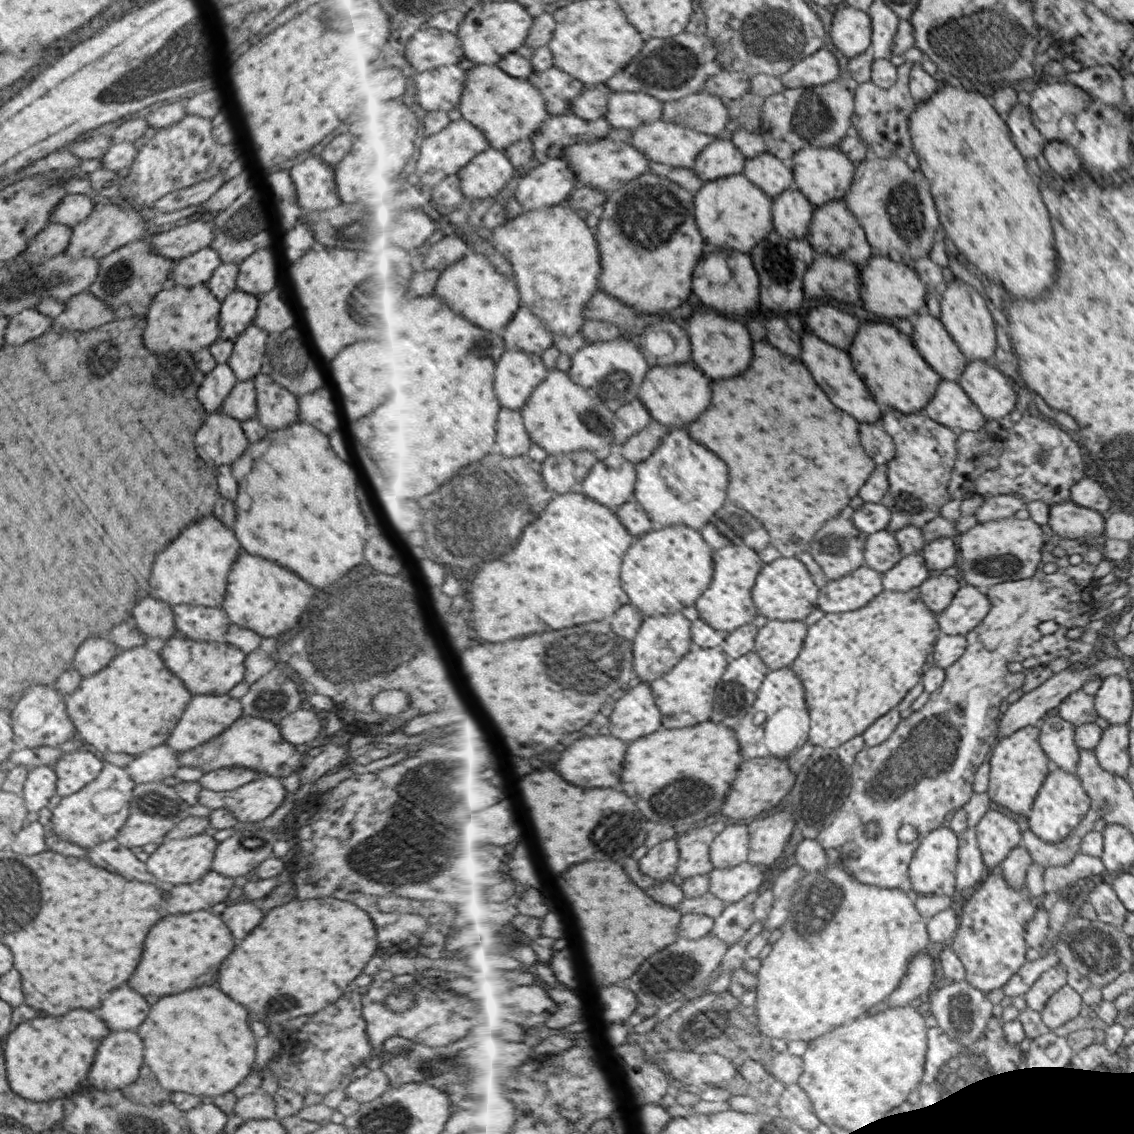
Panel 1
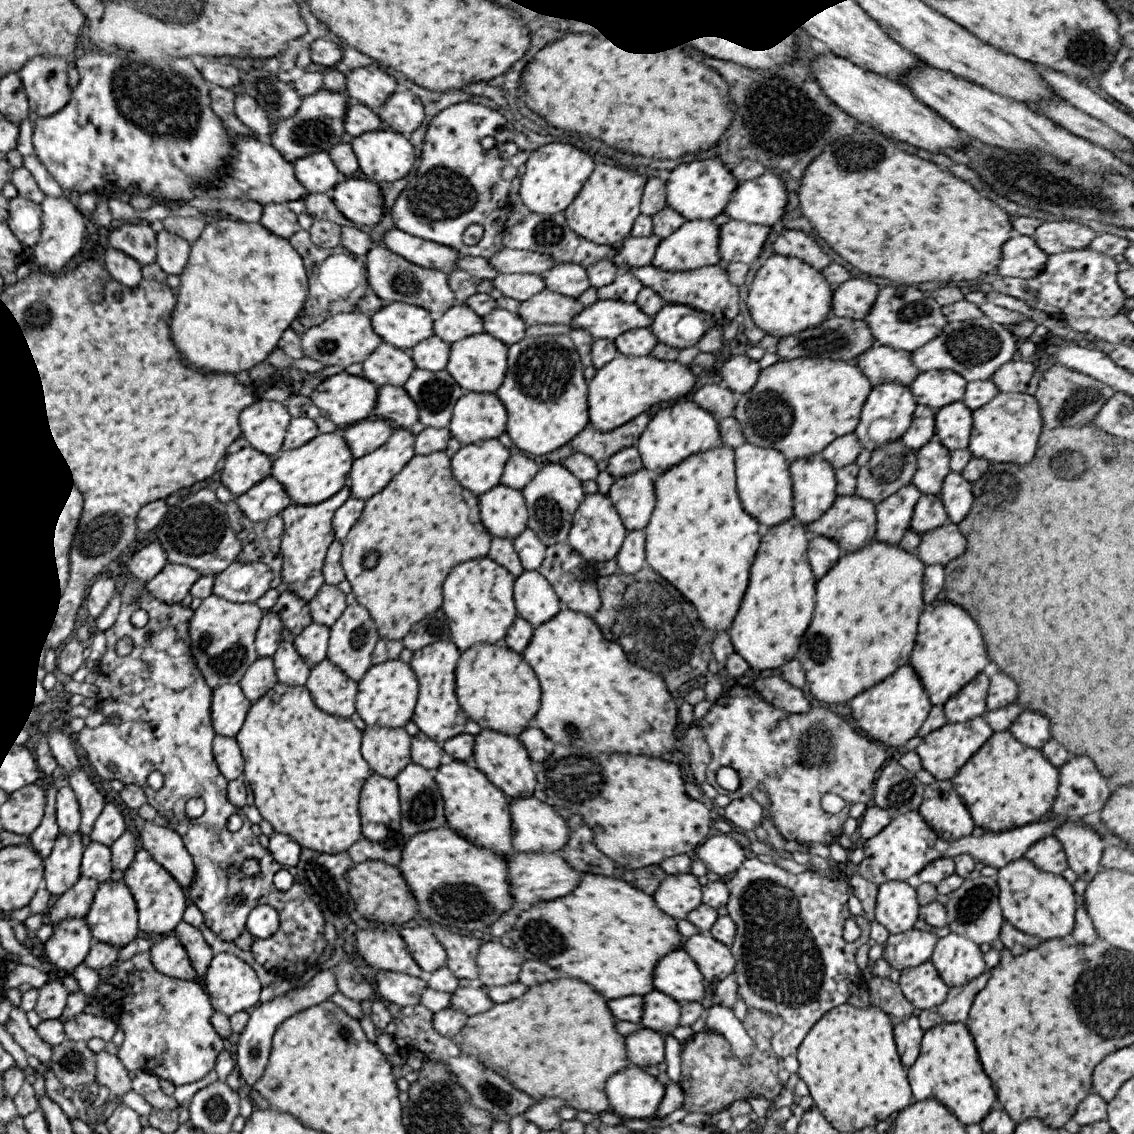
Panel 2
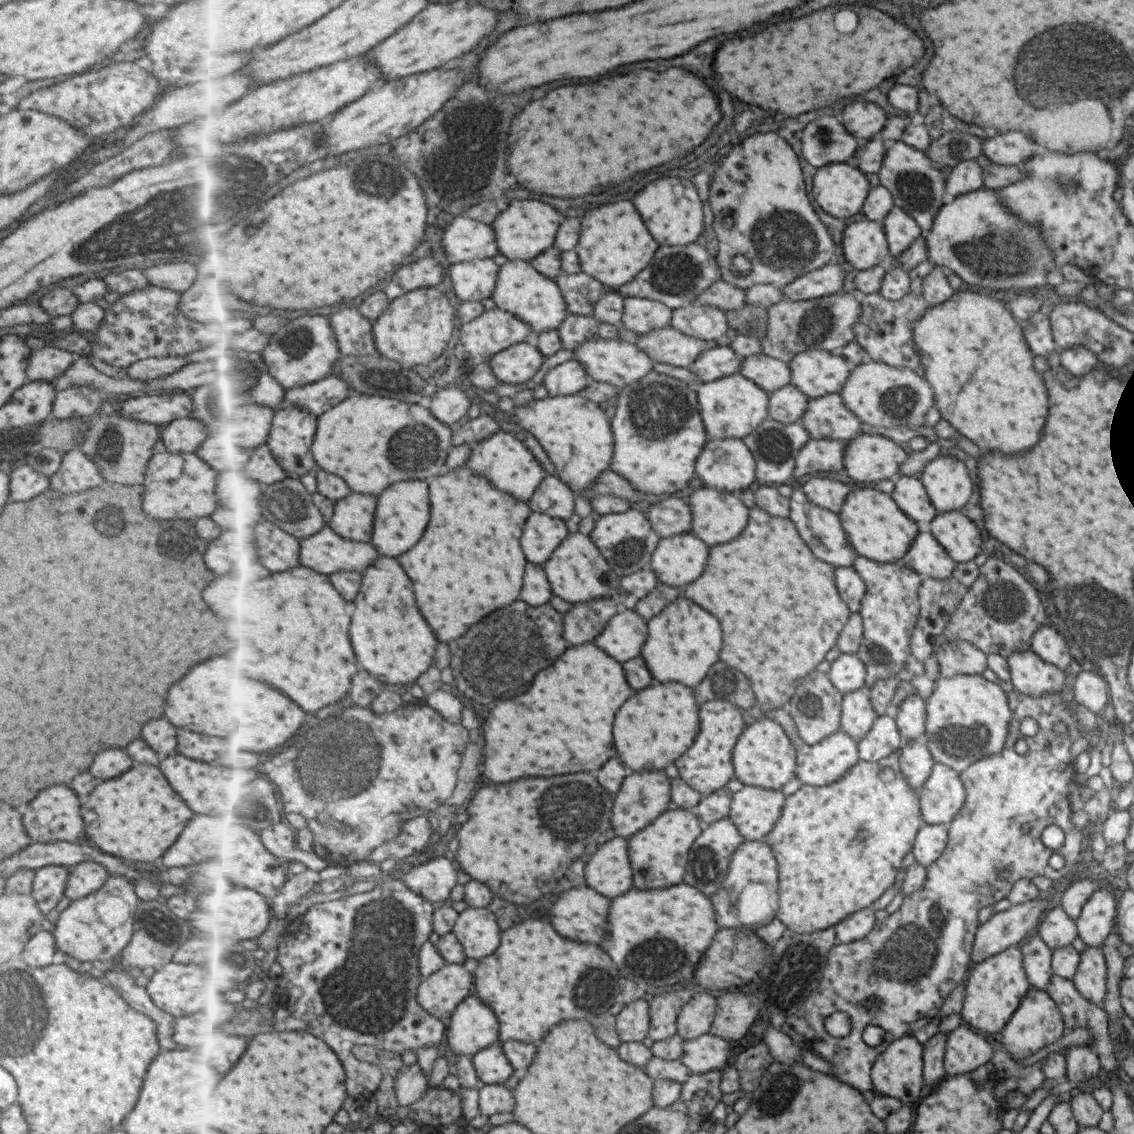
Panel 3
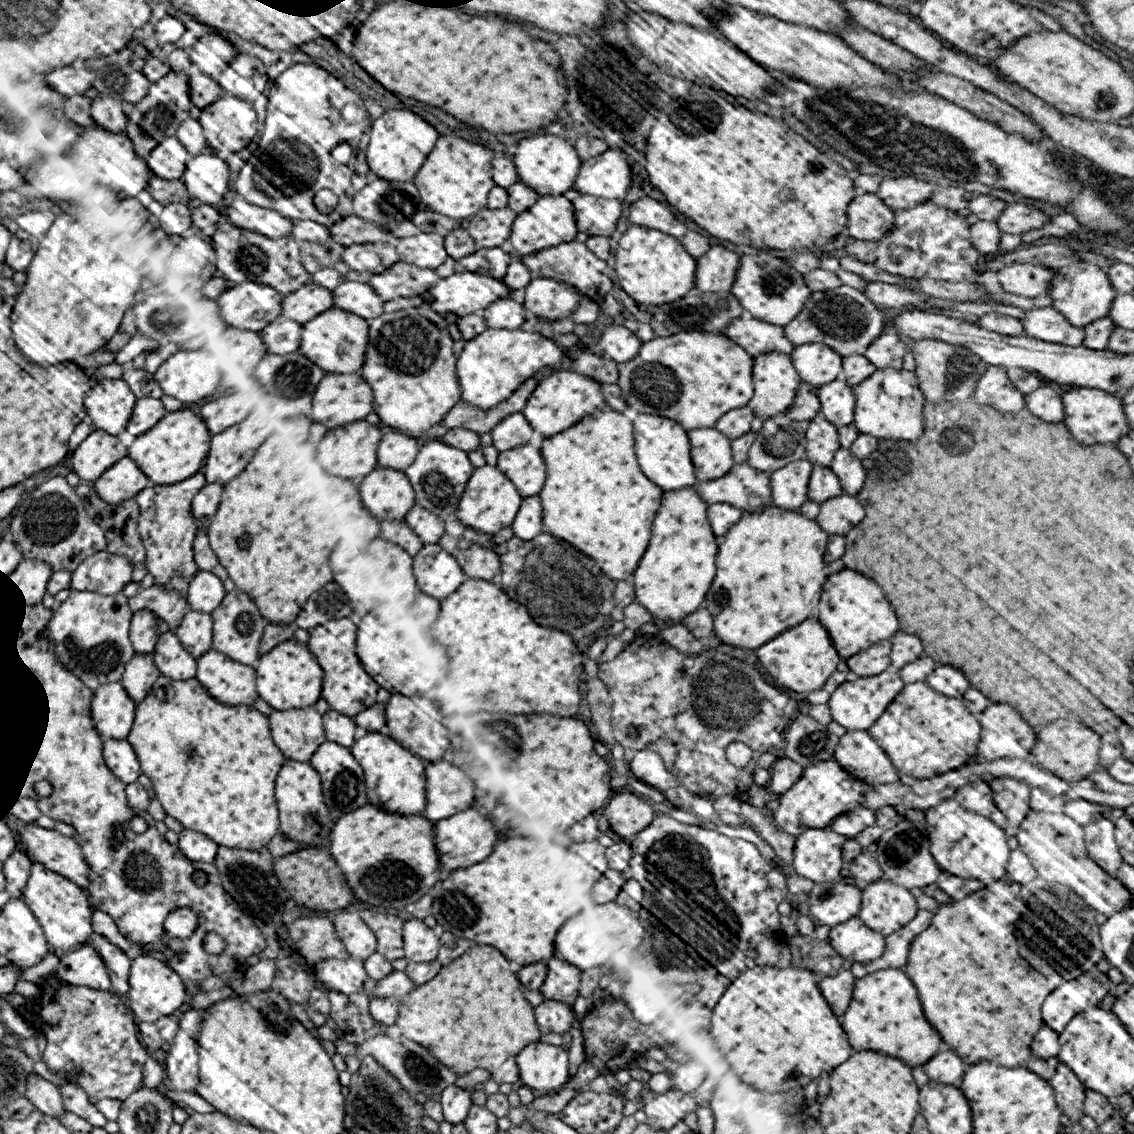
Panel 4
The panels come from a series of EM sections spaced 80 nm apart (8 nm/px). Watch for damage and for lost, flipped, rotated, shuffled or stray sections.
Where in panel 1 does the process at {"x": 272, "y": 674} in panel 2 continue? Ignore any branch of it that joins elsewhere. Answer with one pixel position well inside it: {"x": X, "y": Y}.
{"x": 937, "y": 590}

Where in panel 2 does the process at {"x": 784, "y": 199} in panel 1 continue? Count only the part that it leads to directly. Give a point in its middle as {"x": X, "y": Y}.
{"x": 432, "y": 354}

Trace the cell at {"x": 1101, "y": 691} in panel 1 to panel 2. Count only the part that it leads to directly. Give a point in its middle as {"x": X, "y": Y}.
{"x": 67, "y": 811}

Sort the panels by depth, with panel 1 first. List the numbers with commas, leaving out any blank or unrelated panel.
1, 3, 4, 2

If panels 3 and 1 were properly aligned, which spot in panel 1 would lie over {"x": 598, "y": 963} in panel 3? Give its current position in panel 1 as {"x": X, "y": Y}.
{"x": 624, "y": 808}

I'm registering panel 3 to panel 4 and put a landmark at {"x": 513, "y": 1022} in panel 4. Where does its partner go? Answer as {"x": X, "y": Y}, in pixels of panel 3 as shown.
{"x": 539, "y": 1100}

